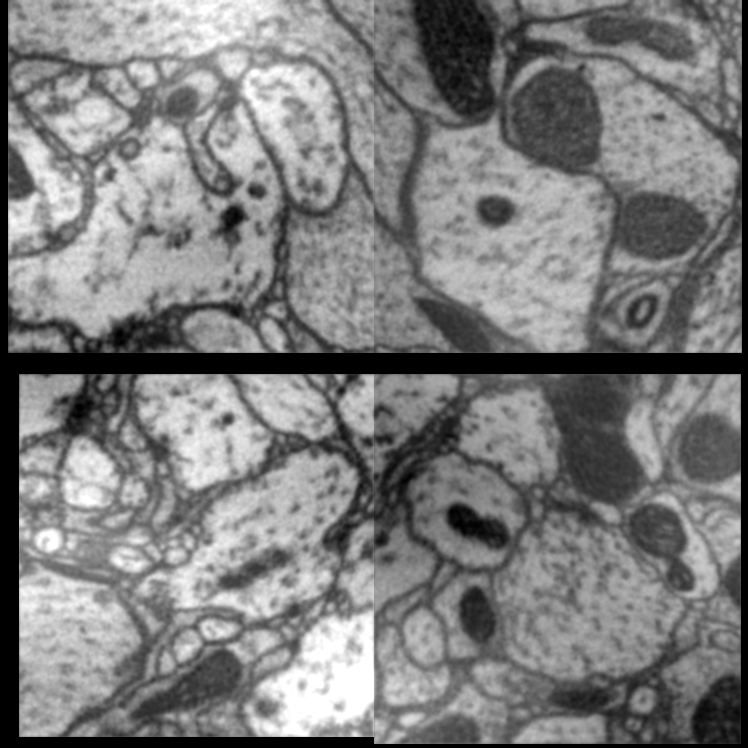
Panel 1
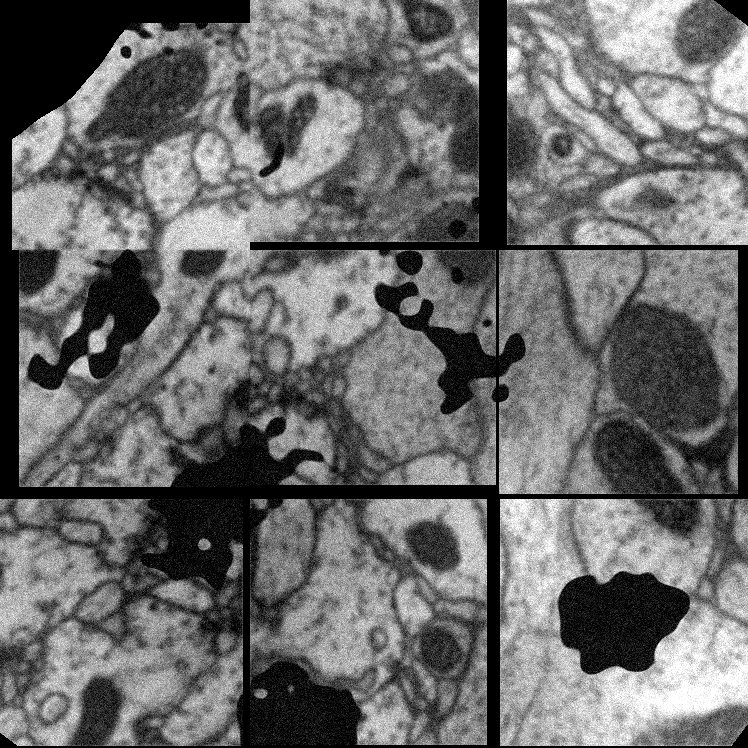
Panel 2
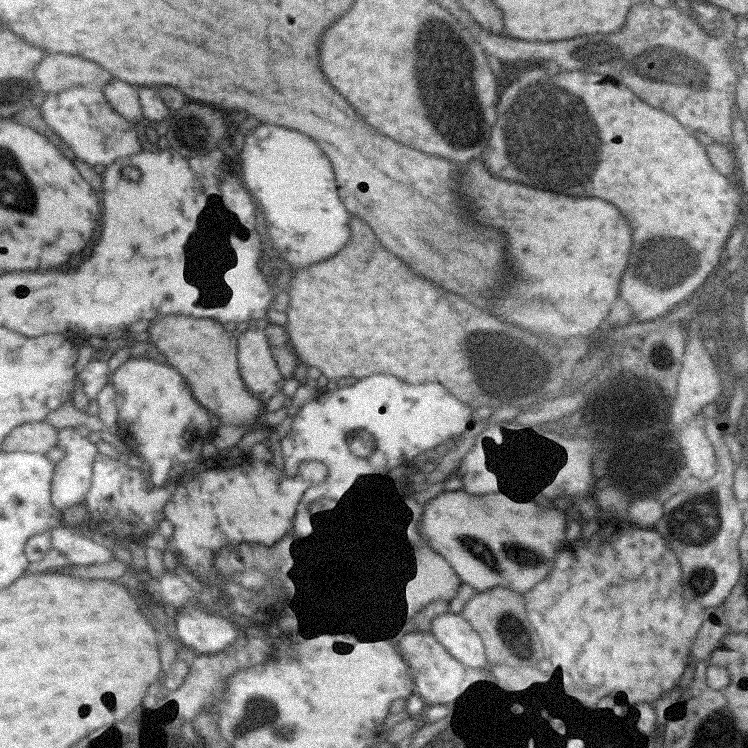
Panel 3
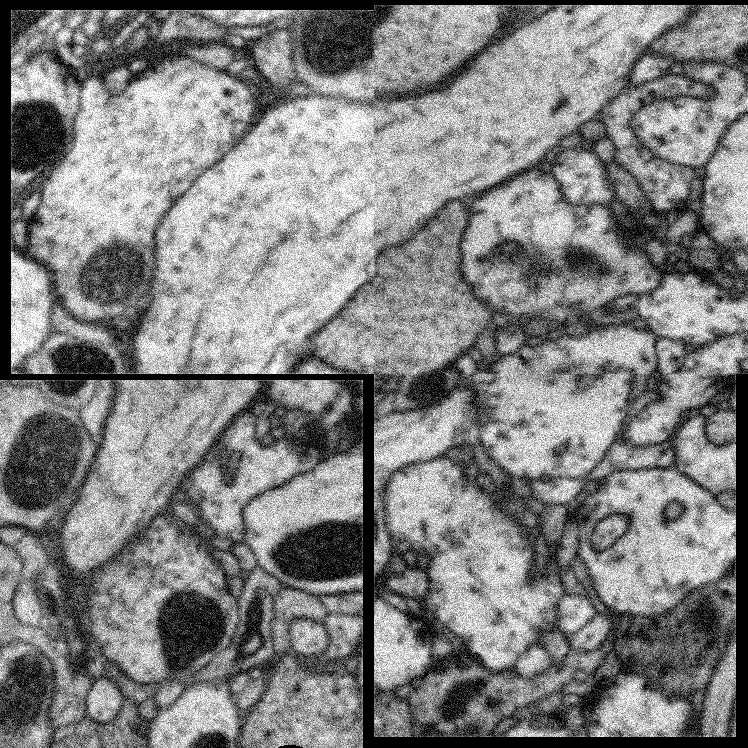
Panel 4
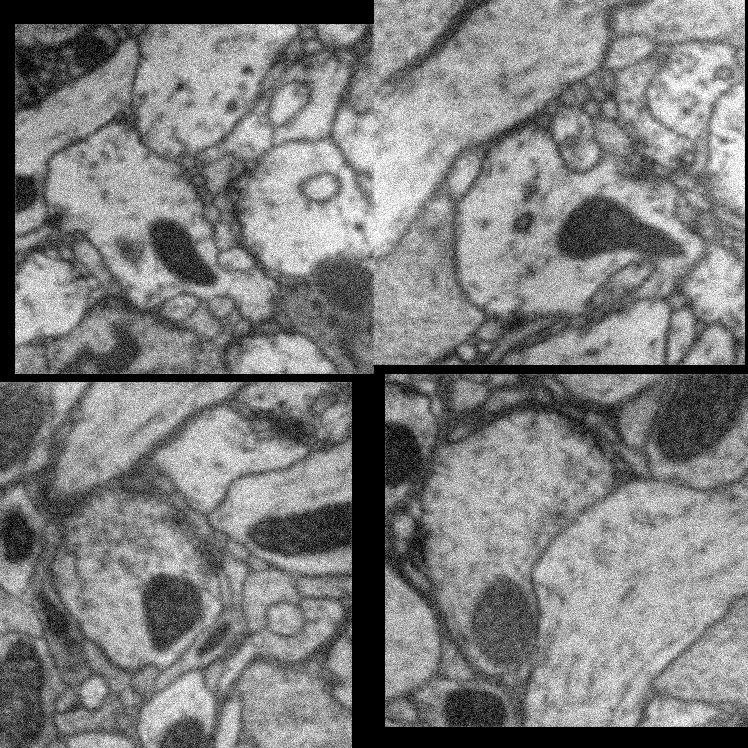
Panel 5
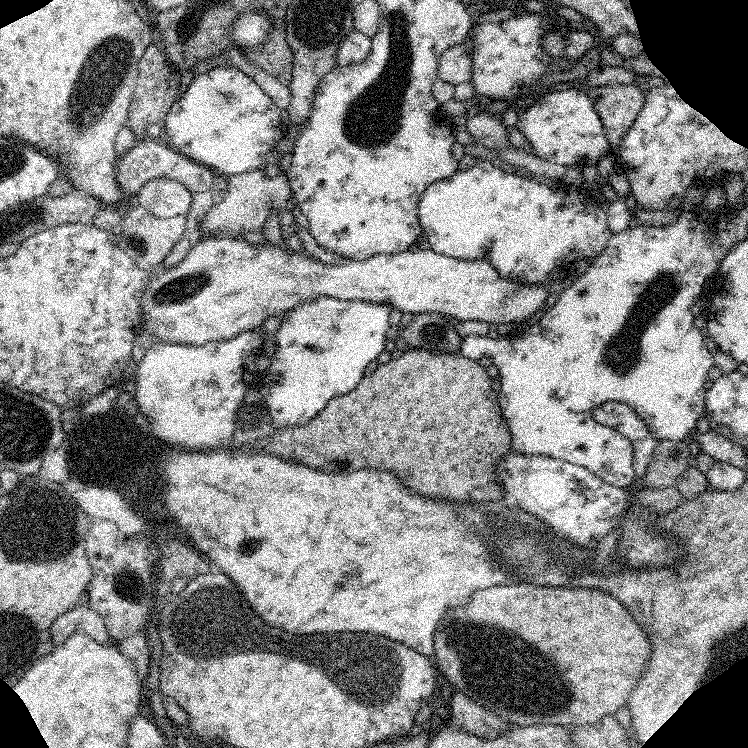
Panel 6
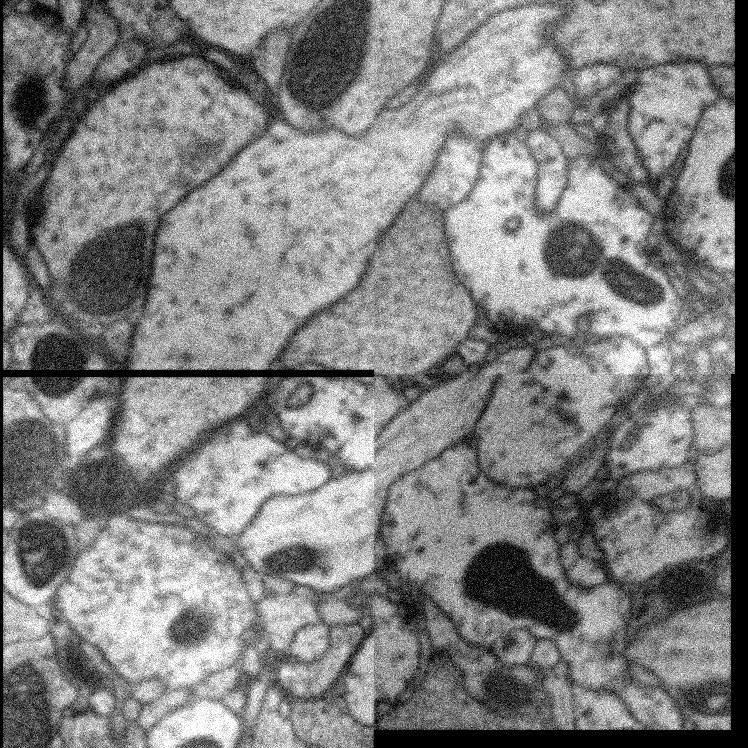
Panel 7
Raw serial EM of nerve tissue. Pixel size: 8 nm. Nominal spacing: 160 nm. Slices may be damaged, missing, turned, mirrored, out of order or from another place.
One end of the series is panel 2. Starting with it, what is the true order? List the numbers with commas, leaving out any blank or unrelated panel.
2, 3, 1, 6, 7, 5, 4

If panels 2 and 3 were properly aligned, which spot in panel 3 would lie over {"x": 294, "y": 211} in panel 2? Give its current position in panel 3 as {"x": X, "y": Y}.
{"x": 436, "y": 493}

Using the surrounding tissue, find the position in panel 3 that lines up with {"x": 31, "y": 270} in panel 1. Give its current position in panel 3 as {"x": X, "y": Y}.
{"x": 33, "y": 283}

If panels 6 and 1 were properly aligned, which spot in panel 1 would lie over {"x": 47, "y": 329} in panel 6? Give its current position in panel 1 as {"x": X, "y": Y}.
{"x": 597, "y": 593}

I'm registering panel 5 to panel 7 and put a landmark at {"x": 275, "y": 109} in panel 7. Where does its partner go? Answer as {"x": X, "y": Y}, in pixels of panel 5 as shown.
{"x": 626, "y": 464}

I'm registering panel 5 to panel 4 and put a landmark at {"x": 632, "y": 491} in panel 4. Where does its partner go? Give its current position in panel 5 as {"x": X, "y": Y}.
{"x": 280, "y": 165}

